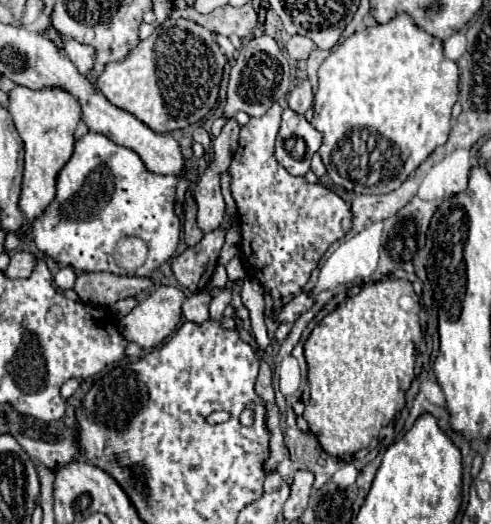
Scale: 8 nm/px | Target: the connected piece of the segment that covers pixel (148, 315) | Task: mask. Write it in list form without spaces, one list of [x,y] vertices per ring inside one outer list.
[[[160,285],[156,287],[154,293],[146,295],[126,317],[120,319],[120,331],[128,341],[138,343],[142,349],[152,349],[160,345],[178,325],[180,315],[182,315],[182,303],[184,303],[184,293],[178,287],[168,287]]]

